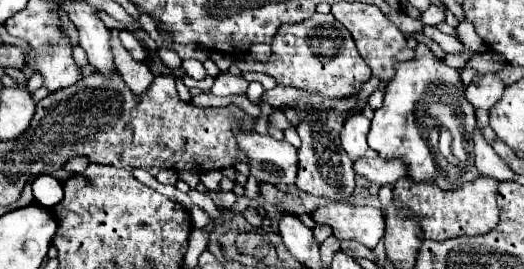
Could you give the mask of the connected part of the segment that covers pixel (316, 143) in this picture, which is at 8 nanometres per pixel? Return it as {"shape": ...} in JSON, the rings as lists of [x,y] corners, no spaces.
{"shape":[[[371,77],[357,95],[343,97],[343,99],[329,99],[319,93],[307,93],[307,91],[301,91],[291,85],[287,85],[287,87],[277,85],[275,89],[271,89],[263,95],[271,107],[289,105],[301,117],[301,121],[297,125],[297,133],[301,137],[301,147],[297,151],[299,153],[299,171],[297,171],[297,183],[295,183],[301,191],[319,195],[319,197],[329,197],[329,199],[345,199],[353,193],[353,189],[355,189],[353,161],[341,147],[339,133],[341,133],[345,121],[349,119],[349,115],[353,113],[355,105],[359,101],[367,101],[369,93],[373,93],[373,89],[379,87],[379,83],[381,81],[377,77]]]}

